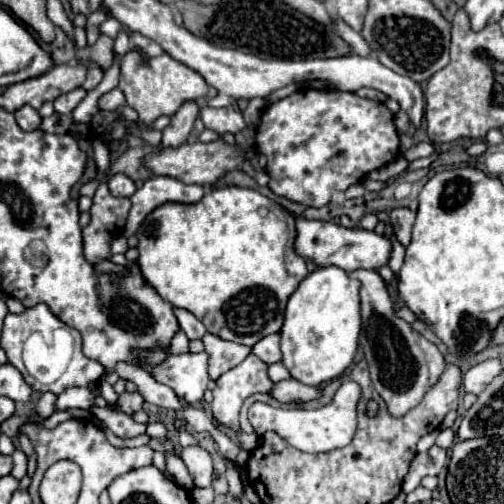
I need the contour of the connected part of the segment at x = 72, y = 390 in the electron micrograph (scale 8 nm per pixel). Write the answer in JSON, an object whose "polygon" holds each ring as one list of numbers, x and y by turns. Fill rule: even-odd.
{"polygon":[[67,387,67,391,63,391,63,395,57,395,57,409,71,409,71,407,79,407,79,409,89,409,91,403,97,403,99,407,107,407,103,397,95,397,87,387]]}

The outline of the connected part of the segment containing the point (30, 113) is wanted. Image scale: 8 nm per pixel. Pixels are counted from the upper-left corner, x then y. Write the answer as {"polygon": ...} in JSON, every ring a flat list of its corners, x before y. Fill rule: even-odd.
{"polygon":[[21,107,15,111,15,121,23,131,35,131,41,125,41,115,33,107]]}

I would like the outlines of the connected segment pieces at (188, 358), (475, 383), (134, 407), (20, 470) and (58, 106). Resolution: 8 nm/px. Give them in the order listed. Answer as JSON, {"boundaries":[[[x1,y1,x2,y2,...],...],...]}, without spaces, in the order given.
{"boundaries":[[[183,353,171,355,165,365,155,367,151,373,159,383,169,385,183,401,197,403,209,385,207,353]],[[487,359,475,367,471,367,465,375,463,375,463,387,467,393,475,393,479,395,491,381,495,375,501,373,501,363,499,359]],[[123,393,121,397,119,397,119,401,115,403,123,413,127,413,127,415,131,415,133,411,139,411,141,409,141,405,143,405,143,397,139,395,139,393]],[[17,449,13,453,13,471,11,471,11,475,15,479,23,479,27,475,27,455,21,449]],[[79,87,79,89,71,91,71,93,59,95,59,97,53,101,53,105,55,105,55,111,57,111,57,113,71,115,72,111,75,109,77,103,79,103,81,99,83,99,83,89]]]}

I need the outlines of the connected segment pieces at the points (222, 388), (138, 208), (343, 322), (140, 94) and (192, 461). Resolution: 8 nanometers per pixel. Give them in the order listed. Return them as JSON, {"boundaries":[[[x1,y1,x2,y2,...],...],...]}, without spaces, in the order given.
{"boundaries":[[[251,353,243,363,239,363,239,365,233,367,233,369,229,369,227,373,223,373,223,375,217,379,217,387,213,389,213,403,211,403,213,417,215,417,219,423,227,425,231,431,237,431,237,429,239,429,239,409,241,409,243,401,245,401,249,395,253,395,253,393,269,393,269,391,271,391,271,385,273,385,273,381,267,377,265,363]],[[151,177,145,181,141,189,131,195,131,211,125,223,125,237,135,235,137,227,141,221,159,205,167,201,177,201,177,203,197,203,203,197,203,187,201,185,187,185,183,181,177,181,173,177]],[[329,265,309,273,297,291,289,297,285,321,279,331,283,365,291,377,305,385,321,385,343,375,353,363,361,331,359,281,351,279,343,269]],[[131,49,121,59,119,89,125,93,127,105,139,113,139,121,151,125,161,115,173,115,185,101,203,99,207,95,209,85,197,71,191,71,191,67,179,63,169,53,163,53,159,57,149,57,147,63,143,63,143,55]],[[199,445,185,447,181,451,181,459,183,459,183,463,187,465,187,469,191,473,193,481,195,481,195,487,209,487,211,485,213,459,203,447,199,447]]]}

